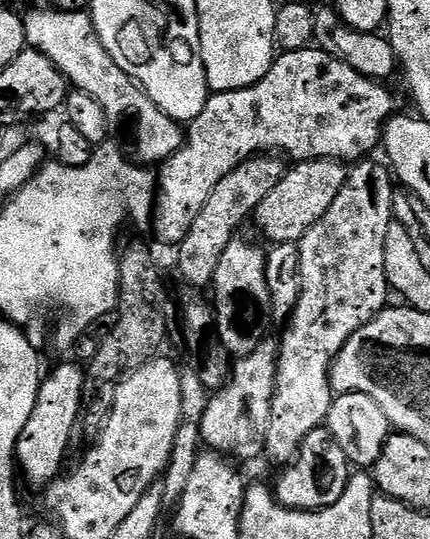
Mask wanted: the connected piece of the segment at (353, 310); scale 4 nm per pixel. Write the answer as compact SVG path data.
M358 161L349 168L346 176L346 183L340 189L340 193L336 197L336 201L332 201L332 209L328 209L324 213L324 217L320 217L320 221L316 221L316 225L312 225L312 229L308 229L308 233L300 241L298 252L300 253L300 273L302 274L302 288L300 289L300 297L298 304L294 310L294 314L290 316L285 324L286 332L280 338L280 350L277 354L278 359L278 378L274 385L274 400L272 401L272 425L268 425L268 437L266 438L265 454L271 455L278 462L278 465L286 465L297 455L302 442L308 437L308 433L312 433L316 428L323 426L330 412L330 406L333 405L336 398L336 392L332 386L332 368L334 360L338 354L344 349L344 345L352 337L352 333L356 333L364 325L368 325L375 319L381 311L388 306L389 295L392 295L392 288L388 277L386 276L386 266L384 265L384 241L388 237L388 229L392 220L395 218L394 196L396 194L396 179L392 174L391 168L385 162L382 163L366 163L370 161Z

